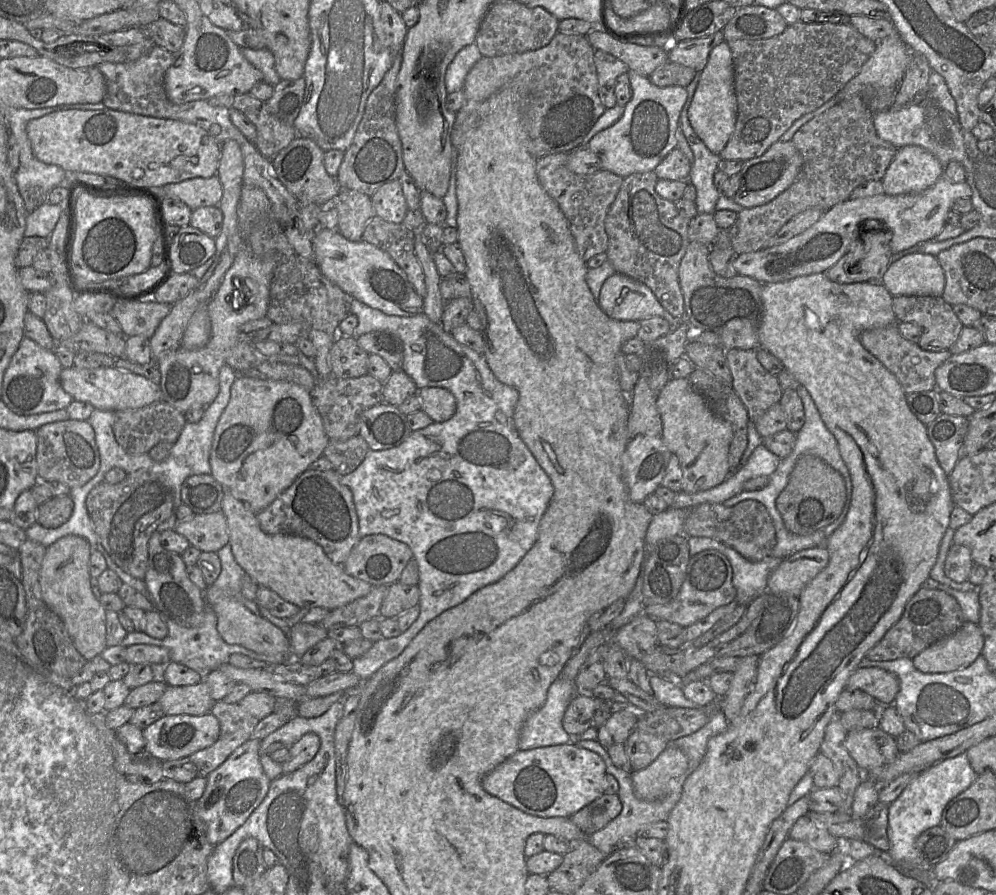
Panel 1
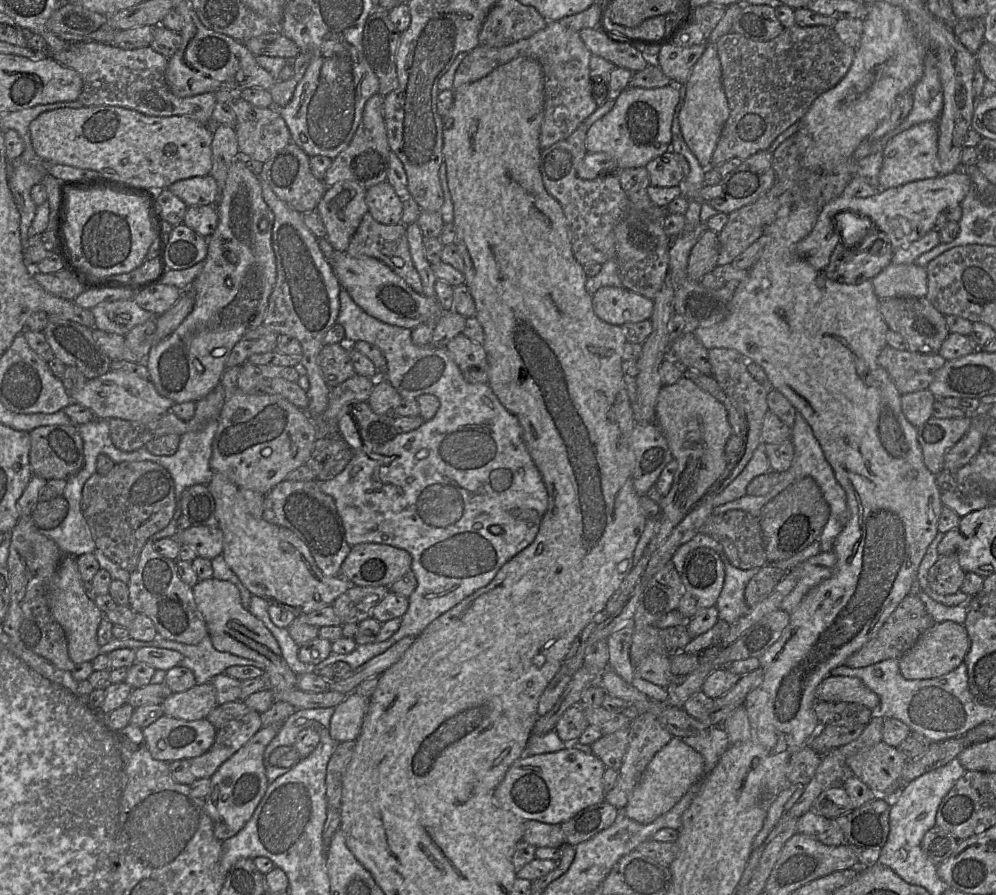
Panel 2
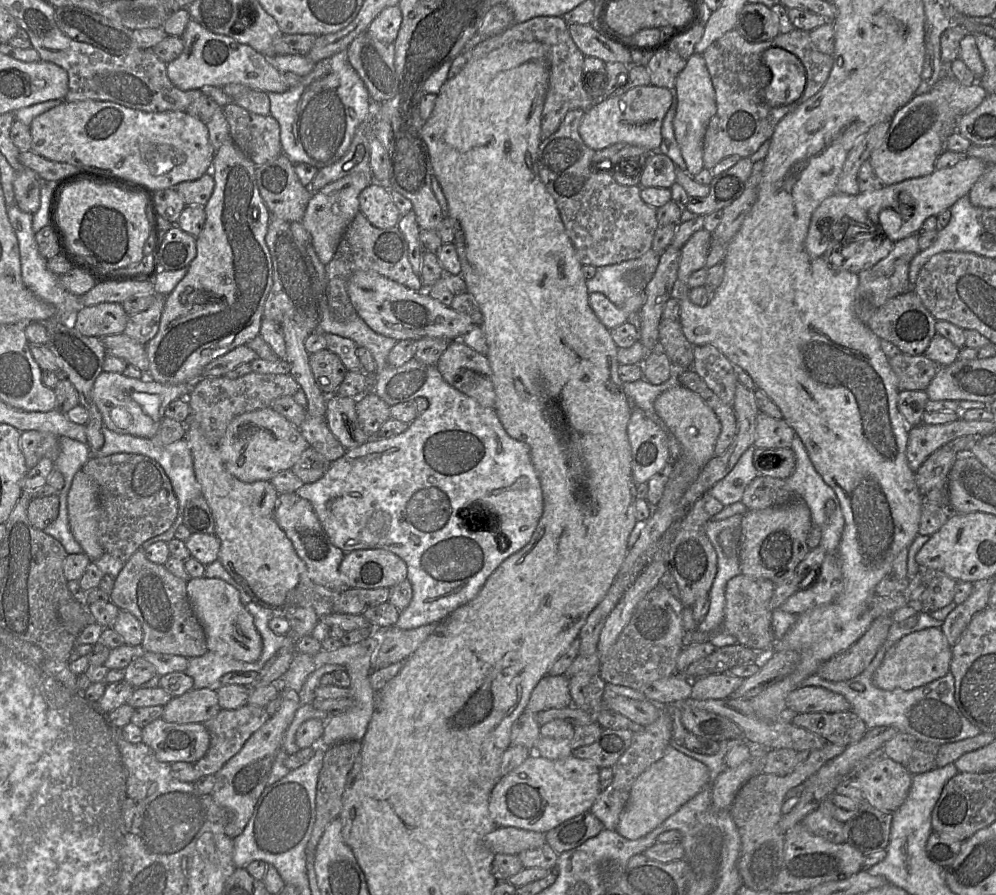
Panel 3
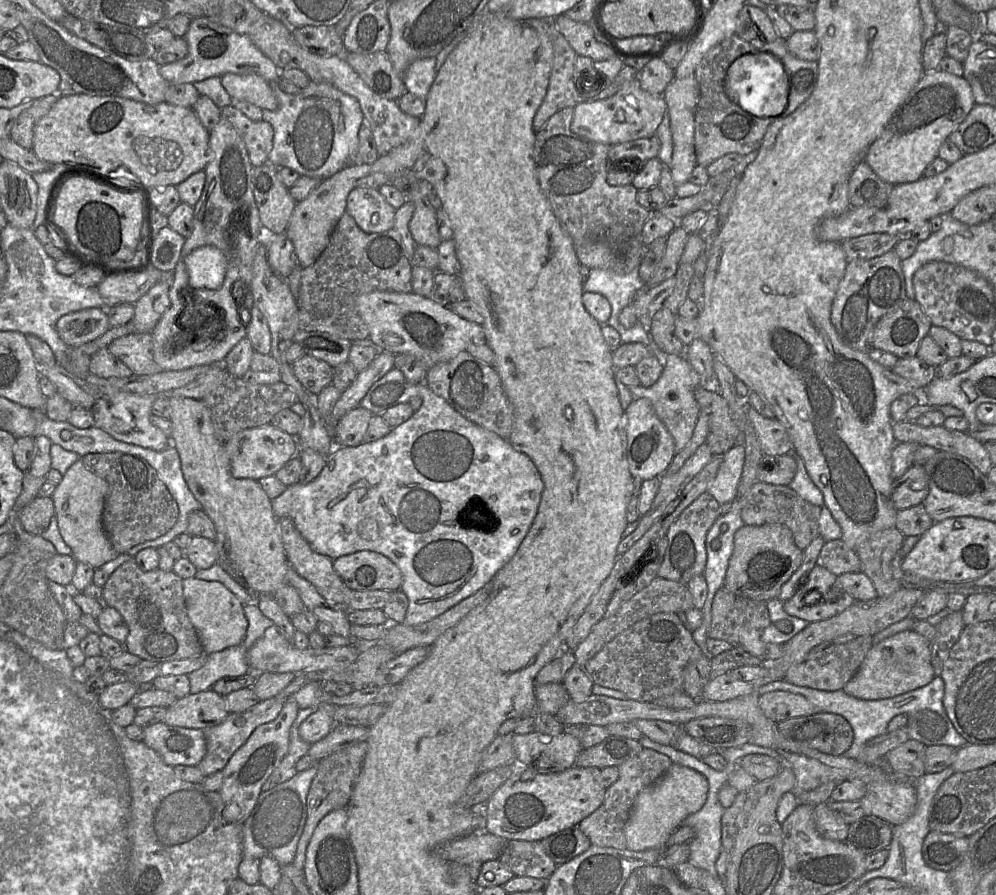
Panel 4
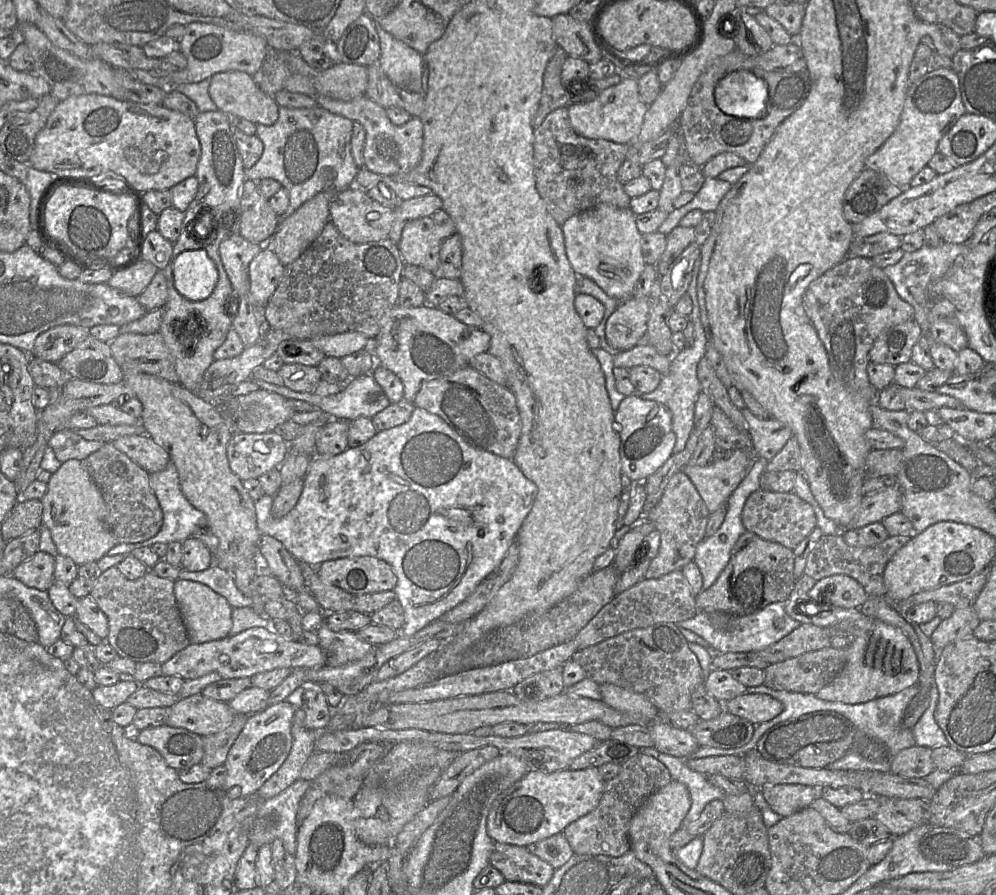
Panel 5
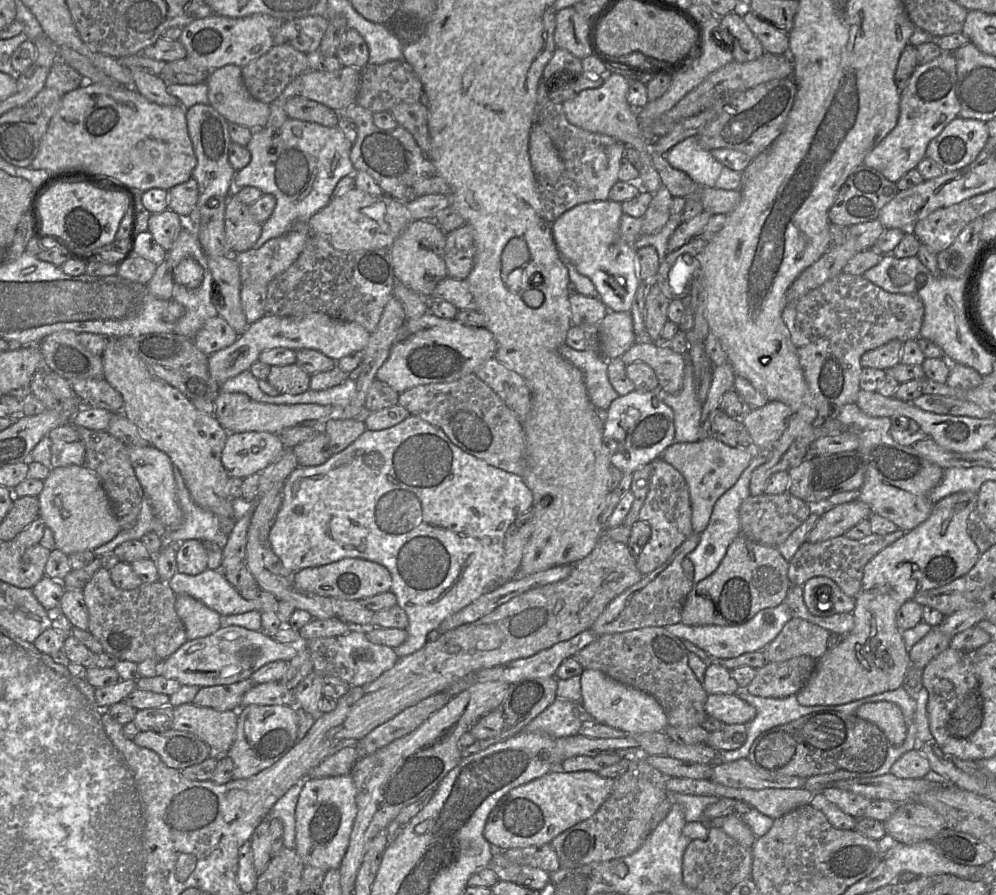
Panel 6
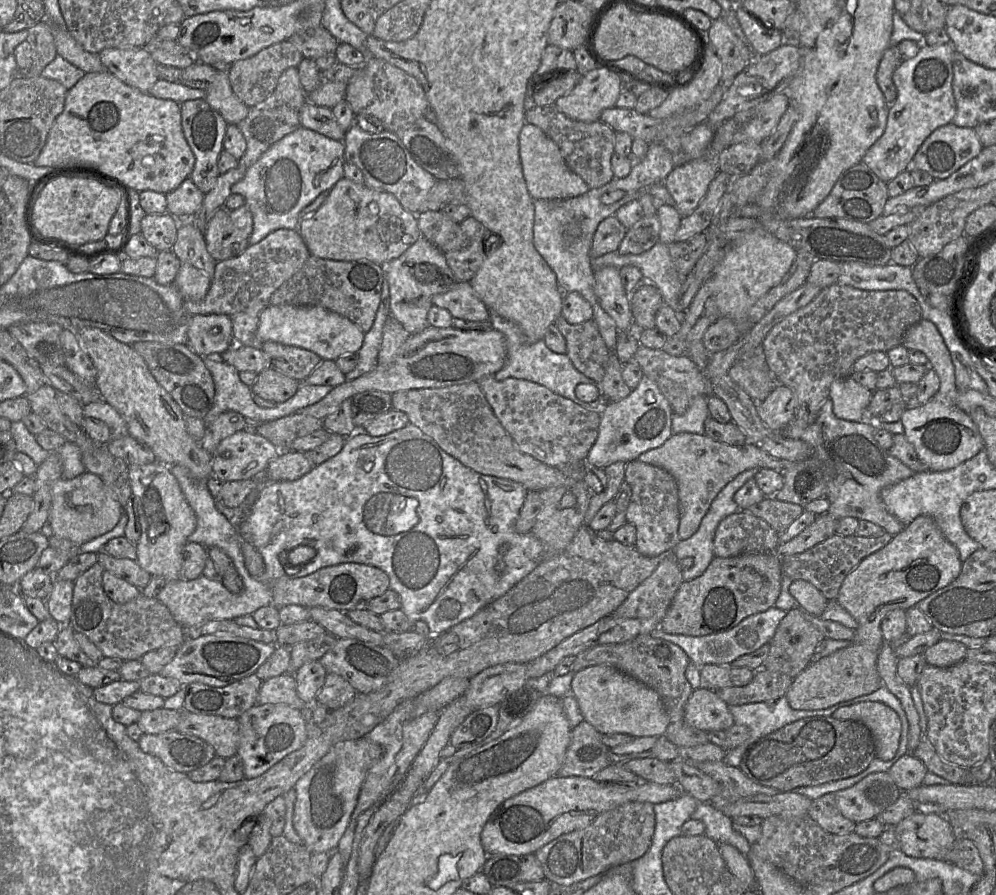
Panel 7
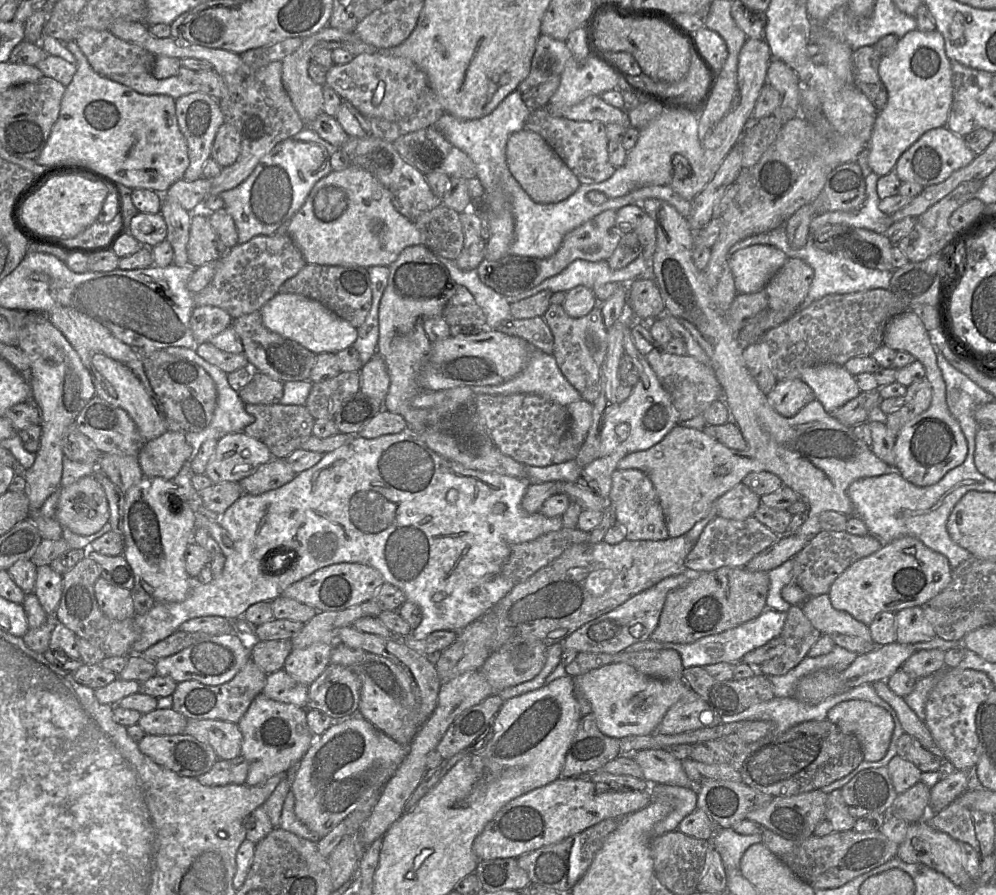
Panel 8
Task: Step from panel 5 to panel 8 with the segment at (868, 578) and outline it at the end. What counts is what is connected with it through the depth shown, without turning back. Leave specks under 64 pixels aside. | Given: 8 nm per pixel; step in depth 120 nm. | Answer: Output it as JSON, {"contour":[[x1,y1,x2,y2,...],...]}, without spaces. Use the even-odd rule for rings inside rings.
{"contour":[[821,531,793,557,793,581,808,595,814,597,828,594,831,585,850,565,867,557,882,547,883,543,874,535,852,535,845,531]]}

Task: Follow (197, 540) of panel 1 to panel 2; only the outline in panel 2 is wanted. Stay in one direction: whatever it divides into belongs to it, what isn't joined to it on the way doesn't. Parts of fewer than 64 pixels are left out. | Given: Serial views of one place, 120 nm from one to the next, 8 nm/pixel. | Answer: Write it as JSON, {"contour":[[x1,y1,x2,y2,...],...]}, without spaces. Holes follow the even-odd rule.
{"contour":[[191,525,178,531,176,538,181,544,191,546,202,558,212,560,223,552,223,533,218,526]]}

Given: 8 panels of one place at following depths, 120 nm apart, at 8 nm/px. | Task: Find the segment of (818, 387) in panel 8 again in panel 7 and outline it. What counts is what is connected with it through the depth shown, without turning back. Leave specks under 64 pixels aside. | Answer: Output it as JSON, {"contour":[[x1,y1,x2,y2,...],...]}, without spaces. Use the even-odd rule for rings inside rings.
{"contour":[[851,375,832,382,828,398,832,401,833,413,836,417,848,421,865,422,863,411,868,406,872,393]]}

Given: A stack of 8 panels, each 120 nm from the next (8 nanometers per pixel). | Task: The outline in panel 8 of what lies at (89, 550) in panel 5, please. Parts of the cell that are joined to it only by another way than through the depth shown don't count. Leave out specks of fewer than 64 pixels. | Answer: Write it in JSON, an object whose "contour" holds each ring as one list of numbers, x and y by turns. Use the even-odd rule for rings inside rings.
{"contour":[[94,475,84,476,69,486,60,487,55,519,62,528,88,536,98,532,109,517,106,493]]}

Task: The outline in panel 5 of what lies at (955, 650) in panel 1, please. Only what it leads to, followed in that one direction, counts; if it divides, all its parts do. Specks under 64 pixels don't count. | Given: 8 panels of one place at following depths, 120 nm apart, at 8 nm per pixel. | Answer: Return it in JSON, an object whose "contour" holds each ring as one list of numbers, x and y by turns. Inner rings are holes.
{"contour":[[876,620,873,627,851,639,847,660,841,672,816,696,819,699,860,704,889,696,916,685,919,679,919,662,912,644,899,628]]}

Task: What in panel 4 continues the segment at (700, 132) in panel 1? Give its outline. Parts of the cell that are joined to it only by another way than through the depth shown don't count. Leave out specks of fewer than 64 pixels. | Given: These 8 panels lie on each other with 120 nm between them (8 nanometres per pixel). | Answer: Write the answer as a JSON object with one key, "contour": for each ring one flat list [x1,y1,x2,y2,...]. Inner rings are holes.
{"contour":[[695,75,676,79,667,86,663,93,670,116,670,129,673,141,671,175,676,186,689,180,693,169,697,165,695,154,695,111,699,101,700,90]]}

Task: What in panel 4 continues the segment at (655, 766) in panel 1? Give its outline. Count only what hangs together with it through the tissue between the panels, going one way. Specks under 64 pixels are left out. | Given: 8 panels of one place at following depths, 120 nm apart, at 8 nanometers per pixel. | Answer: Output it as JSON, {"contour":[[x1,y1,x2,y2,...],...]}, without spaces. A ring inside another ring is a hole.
{"contour":[[672,764,662,777,638,793,625,826,626,848,632,851,653,848,663,851,668,838,681,822,703,806,708,787,706,777,700,772]]}

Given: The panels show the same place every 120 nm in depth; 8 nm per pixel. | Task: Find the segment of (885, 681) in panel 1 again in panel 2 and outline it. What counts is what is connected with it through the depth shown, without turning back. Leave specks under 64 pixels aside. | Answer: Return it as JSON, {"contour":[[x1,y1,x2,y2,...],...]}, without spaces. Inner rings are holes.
{"contour":[[828,676,816,689,816,701,851,702,866,706,877,712,878,695,856,677]]}

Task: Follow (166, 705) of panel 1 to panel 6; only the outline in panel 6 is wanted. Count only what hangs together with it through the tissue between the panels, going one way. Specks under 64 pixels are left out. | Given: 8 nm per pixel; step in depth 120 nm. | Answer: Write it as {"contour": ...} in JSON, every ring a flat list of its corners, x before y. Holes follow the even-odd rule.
{"contour":[[193,703,174,708,172,729,194,734,215,753,226,754,237,728,238,710,216,711]]}

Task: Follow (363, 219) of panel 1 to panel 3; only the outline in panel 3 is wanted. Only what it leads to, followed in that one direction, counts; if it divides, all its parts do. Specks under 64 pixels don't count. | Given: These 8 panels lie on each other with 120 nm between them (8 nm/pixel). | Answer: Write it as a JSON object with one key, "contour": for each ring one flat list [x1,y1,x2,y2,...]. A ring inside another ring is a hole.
{"contour":[[354,173,331,182,313,193,301,222,310,234,310,244,322,264,326,265,333,258,347,227,360,212,360,192,373,182,373,175]]}

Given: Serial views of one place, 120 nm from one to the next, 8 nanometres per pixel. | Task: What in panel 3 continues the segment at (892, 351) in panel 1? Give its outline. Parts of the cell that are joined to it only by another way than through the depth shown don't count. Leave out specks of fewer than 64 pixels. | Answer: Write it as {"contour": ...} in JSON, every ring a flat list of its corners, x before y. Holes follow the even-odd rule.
{"contour":[[899,353,889,359,889,364,897,377,900,391,926,390,939,368,942,367,924,354]]}

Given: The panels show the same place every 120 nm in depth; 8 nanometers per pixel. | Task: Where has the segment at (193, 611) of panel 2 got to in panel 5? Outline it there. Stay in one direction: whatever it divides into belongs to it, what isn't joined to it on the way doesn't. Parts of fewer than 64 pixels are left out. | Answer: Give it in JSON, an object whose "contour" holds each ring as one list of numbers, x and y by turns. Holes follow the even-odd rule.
{"contour":[[116,566,99,575,90,597,97,603,108,619,109,633,105,641,111,645,119,657,130,659,136,663,155,662,163,664,190,644,175,599,174,585,175,581,161,578,150,570,137,580,127,579]]}

